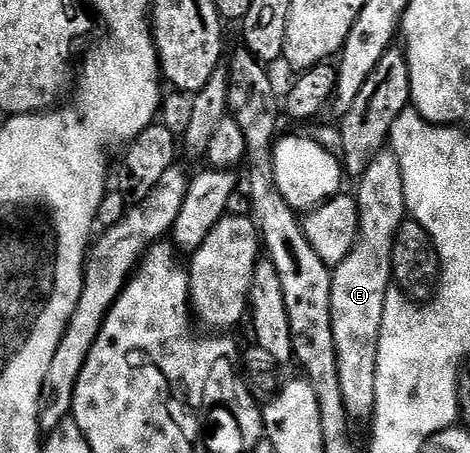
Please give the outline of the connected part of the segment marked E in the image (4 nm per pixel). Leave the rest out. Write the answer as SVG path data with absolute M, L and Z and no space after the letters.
M391 152L381 154L368 165L366 172L358 179L360 191L355 191L356 204L360 208L360 232L351 252L332 270L332 291L330 292L330 312L334 328L334 344L338 352L339 383L342 387L342 398L345 401L349 419L371 419L376 412L376 357L382 312L386 304L386 292L393 285L392 276L392 241L398 228L404 222L408 198L404 195L406 180L396 155Z

